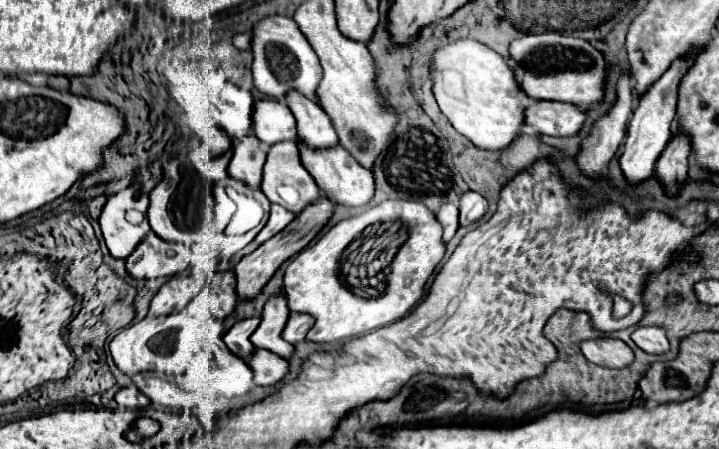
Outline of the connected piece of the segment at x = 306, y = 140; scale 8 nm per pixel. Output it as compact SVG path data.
M299 92L287 94L287 104L297 120L299 142L307 148L329 148L337 142L337 134L323 108Z

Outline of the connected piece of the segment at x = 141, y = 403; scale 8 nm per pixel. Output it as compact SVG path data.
M135 386L121 388L121 390L115 394L115 402L117 402L119 406L125 406L125 408L145 408L145 406L149 406L147 396L143 396Z

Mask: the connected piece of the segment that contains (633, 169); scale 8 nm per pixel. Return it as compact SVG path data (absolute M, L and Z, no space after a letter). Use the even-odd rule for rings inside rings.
M675 60L675 64L671 64L671 68L663 74L663 78L659 78L641 96L639 106L633 110L633 118L629 120L629 128L627 128L627 140L623 144L623 154L619 158L621 170L629 178L629 182L639 182L653 174L655 160L659 158L659 154L663 152L663 148L667 146L667 142L671 138L671 122L675 118L675 108L677 108L677 100L679 100L677 98L679 84L693 62L695 60L687 60L687 64L683 64L683 60Z

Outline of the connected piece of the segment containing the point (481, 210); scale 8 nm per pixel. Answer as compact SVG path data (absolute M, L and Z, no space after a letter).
M467 190L463 196L461 196L461 202L459 202L459 224L461 226L467 226L471 222L479 222L483 218L483 214L487 212L487 200L473 192L473 190Z

